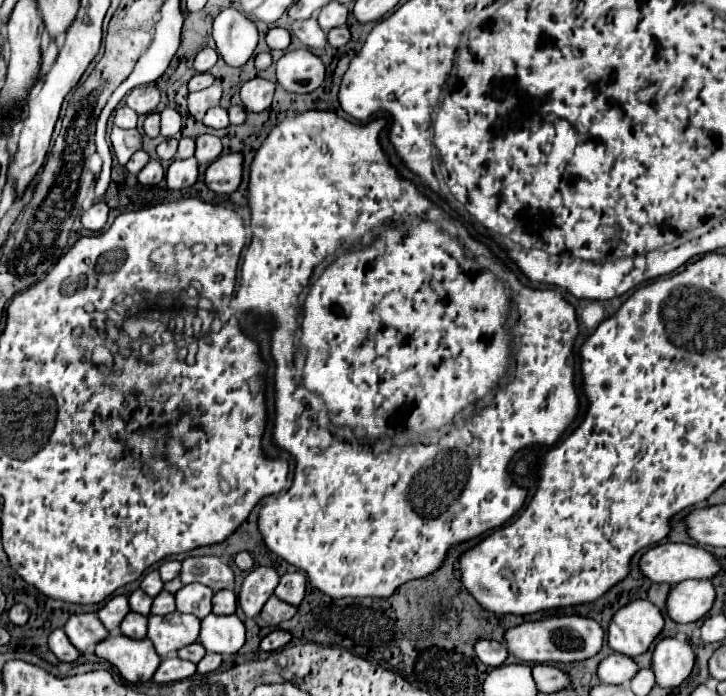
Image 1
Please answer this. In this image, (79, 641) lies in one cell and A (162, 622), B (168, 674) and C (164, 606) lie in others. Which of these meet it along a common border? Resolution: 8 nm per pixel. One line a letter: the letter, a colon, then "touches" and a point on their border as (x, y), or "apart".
A: apart
B: apart
C: apart

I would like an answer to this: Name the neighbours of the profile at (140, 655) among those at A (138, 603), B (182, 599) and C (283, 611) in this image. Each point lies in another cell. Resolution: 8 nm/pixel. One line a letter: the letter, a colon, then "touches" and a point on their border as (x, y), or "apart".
A: apart
B: apart
C: apart

